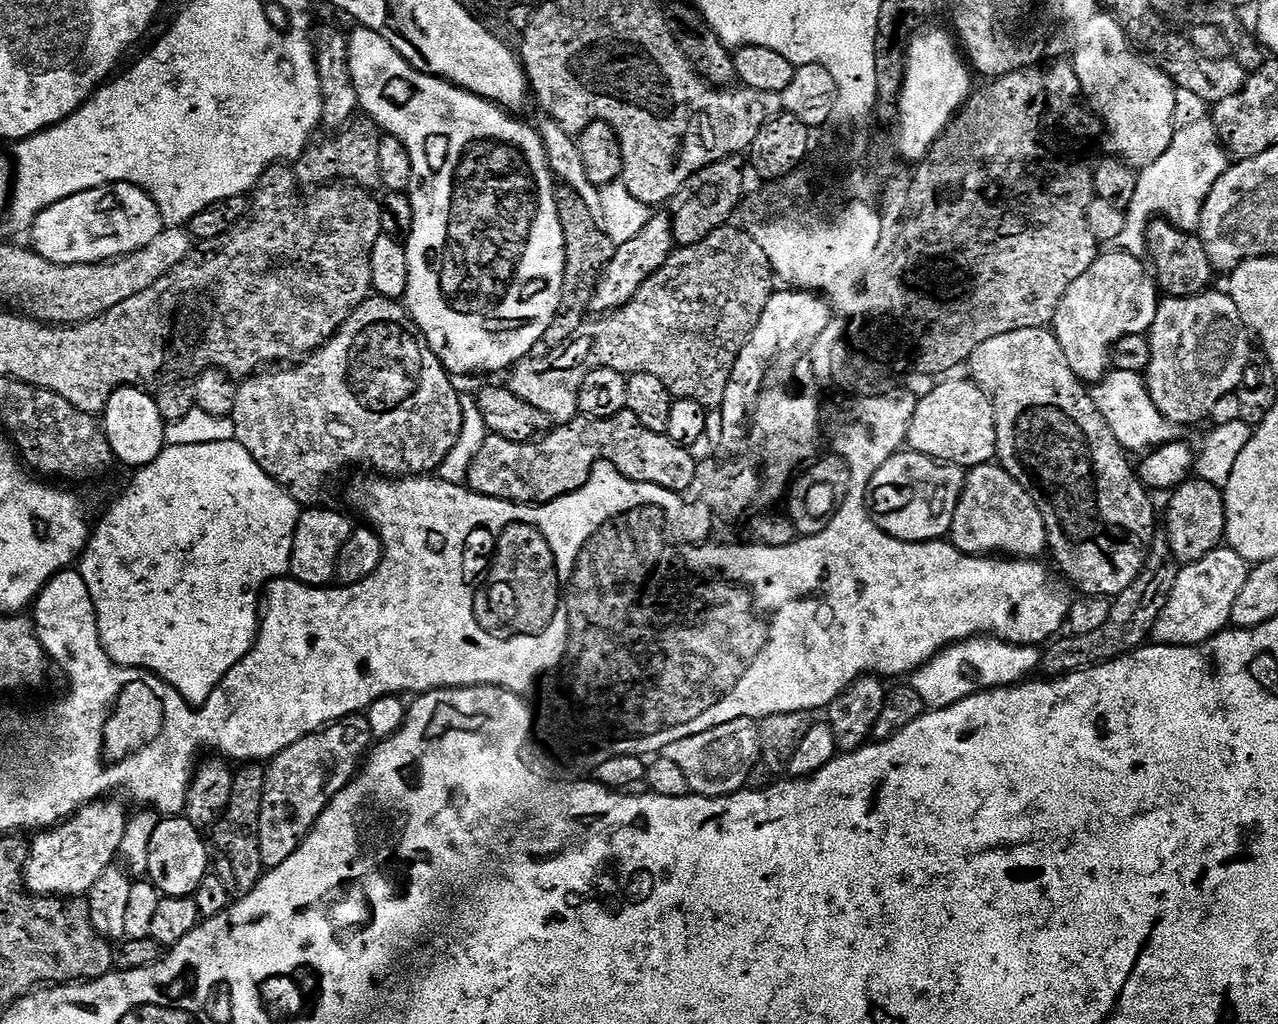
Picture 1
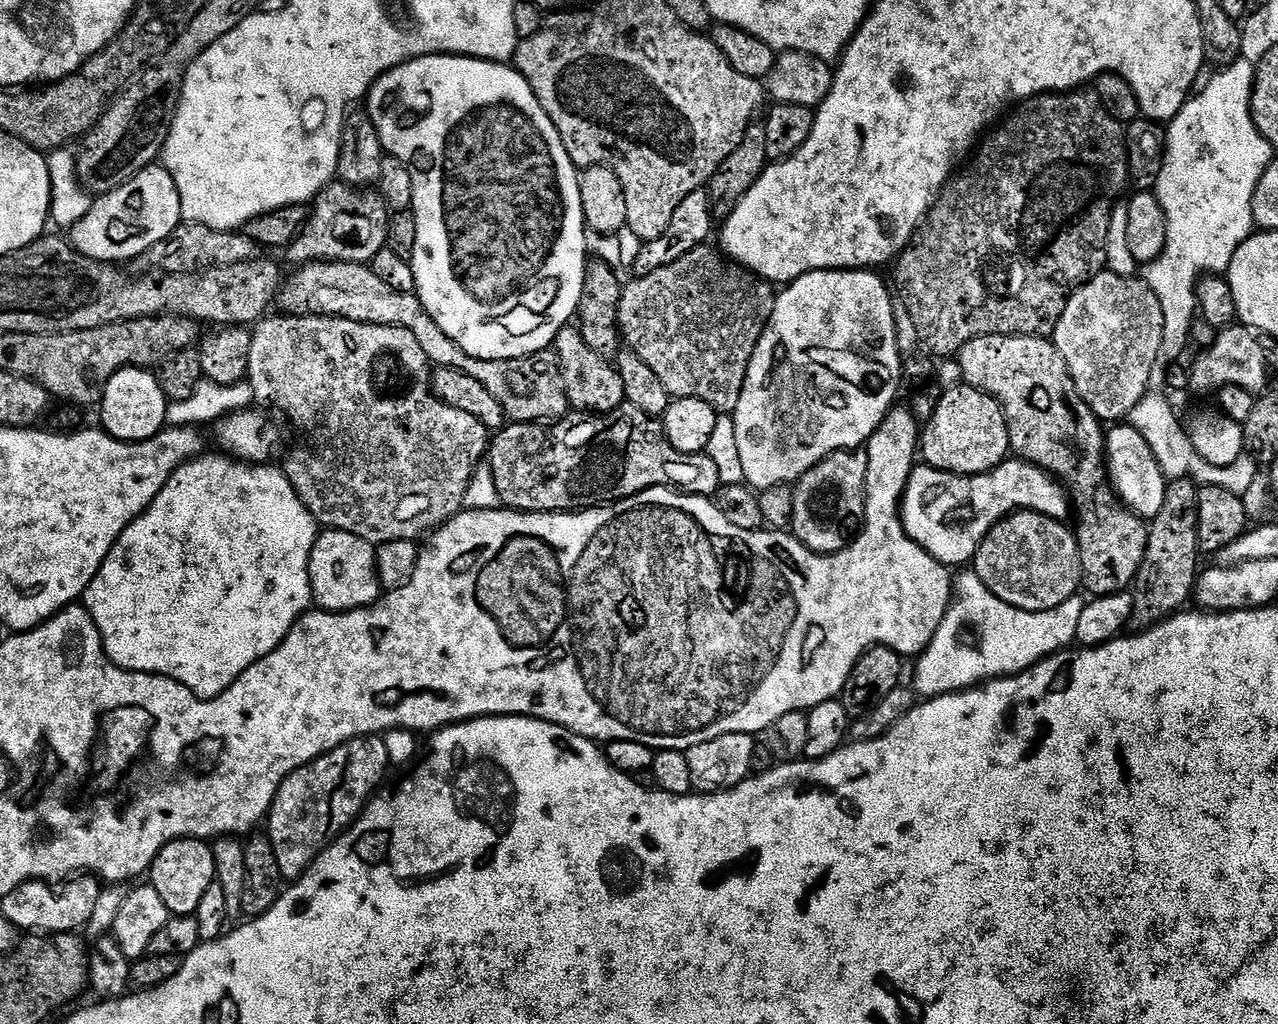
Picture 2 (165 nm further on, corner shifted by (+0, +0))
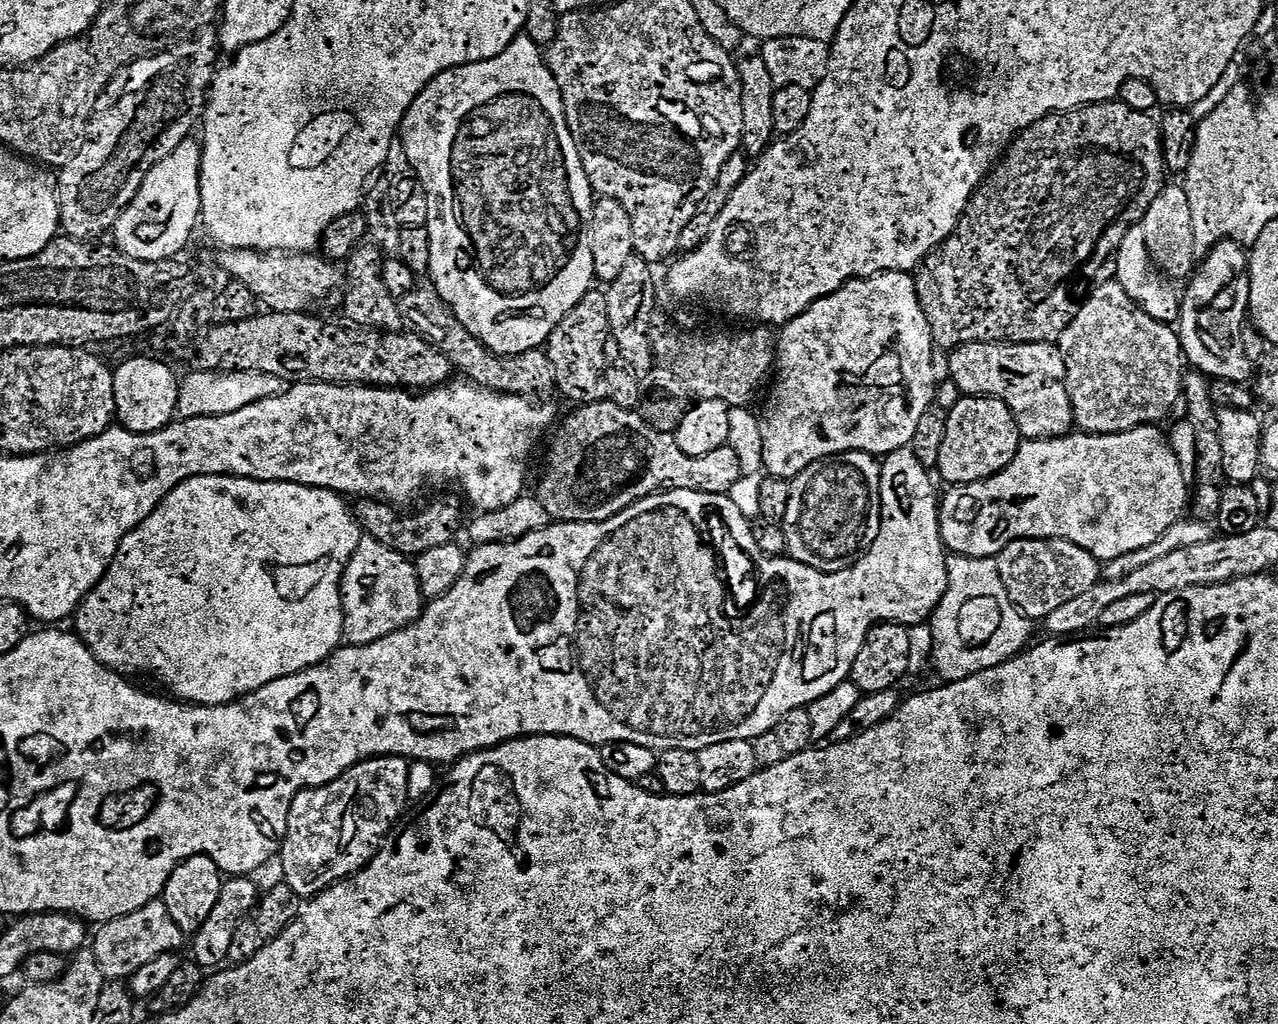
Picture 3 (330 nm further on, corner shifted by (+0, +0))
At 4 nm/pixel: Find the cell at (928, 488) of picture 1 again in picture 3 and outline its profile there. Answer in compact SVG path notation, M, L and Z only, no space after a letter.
M1145 426L1143 428L1131 428L1125 432L1115 432L1114 434L1094 434L1093 432L1081 432L1079 430L1073 431L1071 434L1063 437L1057 438L1055 440L1024 440L1020 445L1020 449L1014 454L1014 458L1008 463L1004 469L998 474L994 474L989 480L979 480L973 484L962 484L959 486L952 486L947 489L948 493L943 493L942 499L939 501L939 528L940 528L940 539L943 540L945 549L949 553L955 554L957 556L968 556L971 560L986 560L989 558L995 558L1003 548L1010 546L1010 542L1018 542L1020 539L1064 539L1066 542L1073 543L1074 546L1081 548L1082 550L1088 551L1094 559L1099 562L1107 562L1113 560L1114 558L1122 558L1122 554L1130 554L1134 550L1142 550L1142 546L1150 546L1150 542L1155 542L1156 539L1162 538L1162 534L1166 534L1166 530L1174 522L1174 515L1172 516L1172 511L1176 508L1176 500L1172 497L1172 487L1176 484L1176 472L1177 469L1174 467L1174 456L1170 451L1170 444L1164 441L1164 436L1160 433L1161 429L1156 426Z

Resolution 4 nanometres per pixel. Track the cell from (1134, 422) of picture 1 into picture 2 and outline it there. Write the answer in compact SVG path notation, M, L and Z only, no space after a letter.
M1164 394L1144 395L1138 402L1138 406L1134 406L1130 415L1130 423L1138 430L1138 434L1142 434L1142 438L1146 438L1146 446L1154 450L1154 458L1164 477L1169 481L1191 478L1197 485L1230 490L1230 494L1244 497L1257 474L1256 461L1251 460L1247 454L1240 456L1232 465L1226 466L1211 465L1210 462L1204 461L1190 444L1181 417L1176 417L1171 402L1160 395Z

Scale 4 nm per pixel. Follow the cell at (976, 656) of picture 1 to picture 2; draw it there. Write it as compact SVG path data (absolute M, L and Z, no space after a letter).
M975 570L964 571L968 572L955 577L952 603L942 626L915 661L914 688L921 697L946 696L1001 676L1017 676L1039 660L1076 644L1078 621L1086 603L1083 595L1074 595L1060 606L1041 612L1016 609L995 596Z

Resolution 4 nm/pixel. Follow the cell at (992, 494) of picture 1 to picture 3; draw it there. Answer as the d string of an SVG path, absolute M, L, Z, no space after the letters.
M1020 539L1010 542L995 556L994 563L1007 600L1021 615L1033 622L1043 621L1051 611L1078 598L1083 591L1099 583L1100 562L1086 550L1064 539Z

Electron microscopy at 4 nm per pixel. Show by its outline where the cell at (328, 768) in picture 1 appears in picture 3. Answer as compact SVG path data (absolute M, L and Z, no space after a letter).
M372 756L368 760L350 766L350 770L334 778L334 782L302 790L292 799L292 805L288 807L286 834L278 853L278 865L280 864L280 872L284 875L281 876L283 883L288 884L296 896L301 898L317 896L327 888L333 888L339 880L355 876L364 869L369 860L376 857L380 851L381 841L401 823L400 815L403 814L404 807L409 807L408 765L409 761L402 756Z

